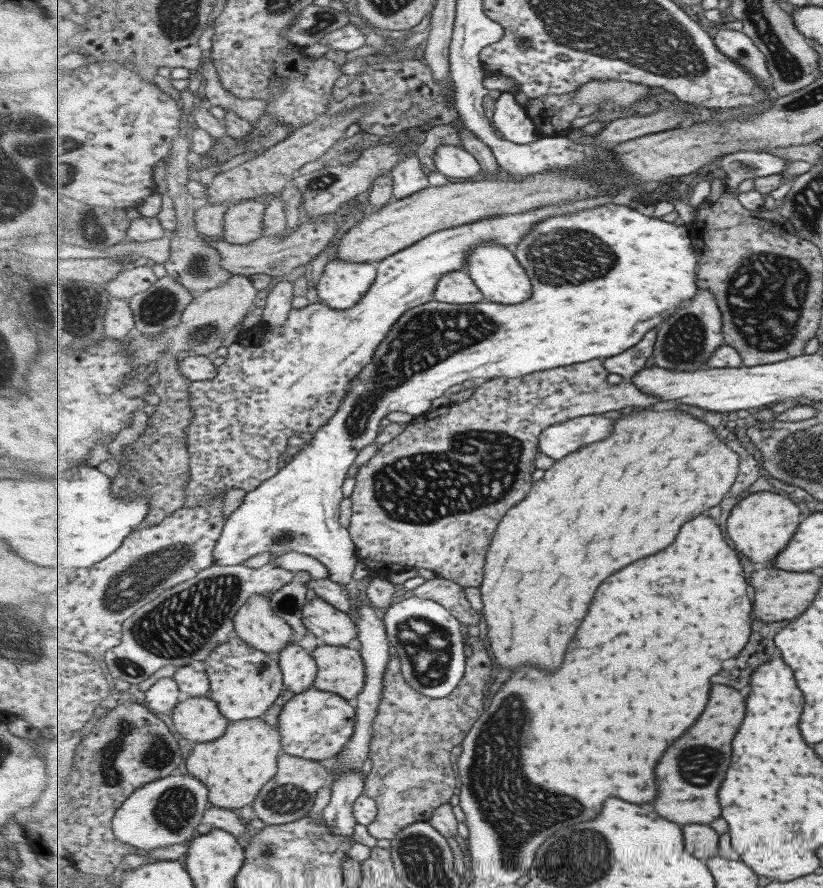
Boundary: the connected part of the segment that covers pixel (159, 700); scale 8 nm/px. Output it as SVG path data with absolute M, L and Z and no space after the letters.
M165 677L157 680L146 692L144 704L155 710L162 717L169 719L175 706L184 699L174 677Z

